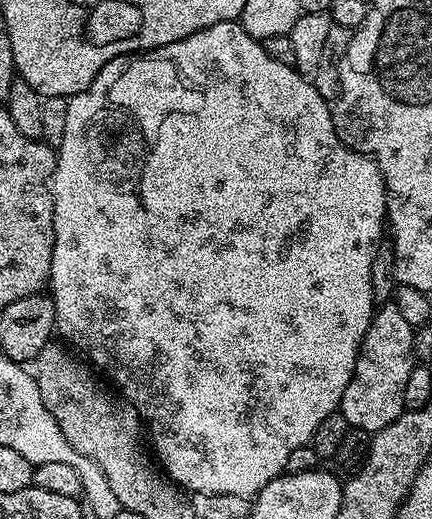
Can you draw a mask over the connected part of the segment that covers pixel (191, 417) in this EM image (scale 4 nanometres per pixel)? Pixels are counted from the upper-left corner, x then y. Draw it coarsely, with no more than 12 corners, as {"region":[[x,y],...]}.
{"region":[[242,22],[68,98],[58,334],[171,482],[339,411],[387,187]]}

